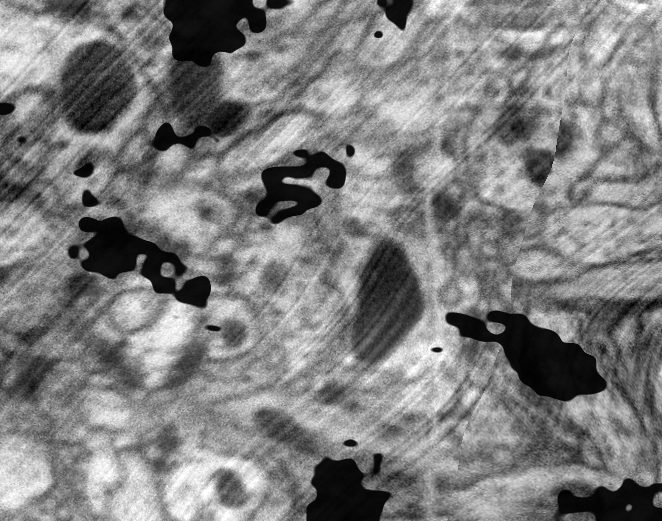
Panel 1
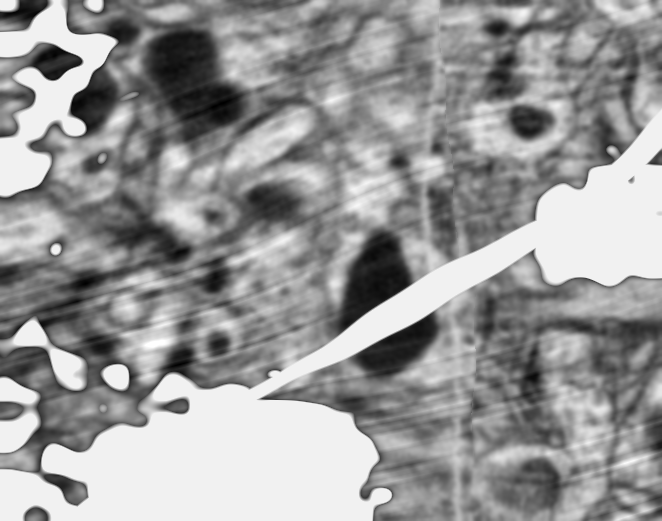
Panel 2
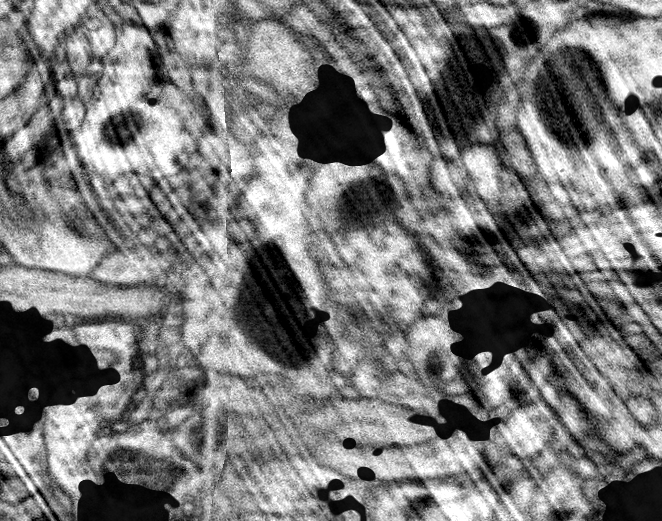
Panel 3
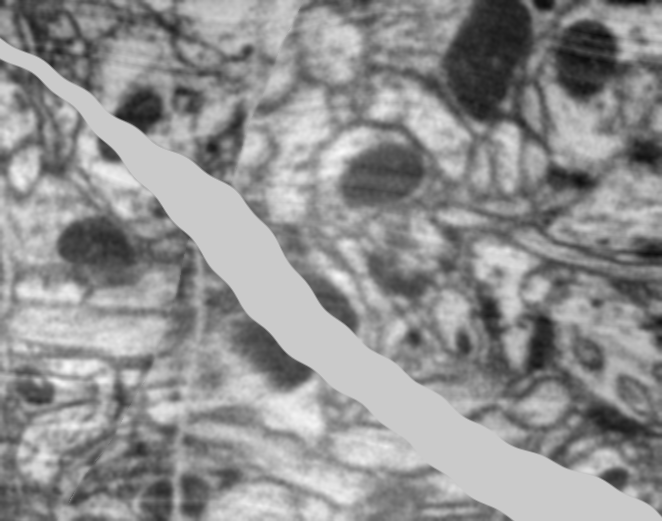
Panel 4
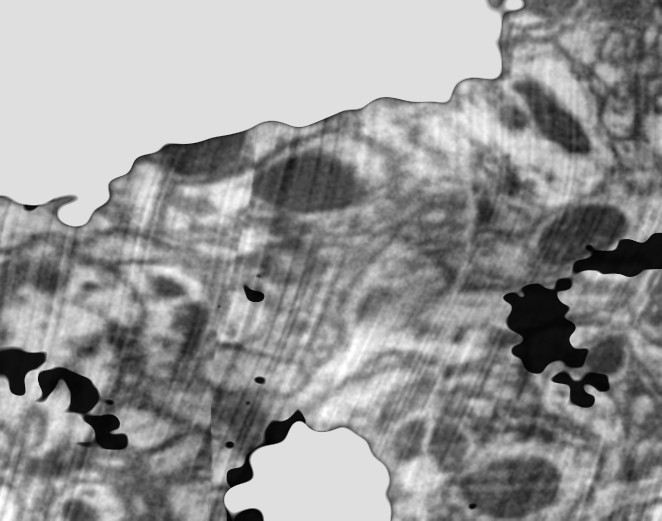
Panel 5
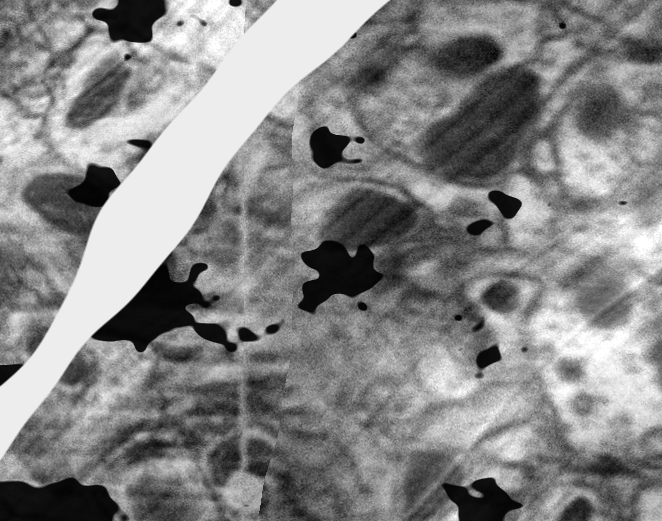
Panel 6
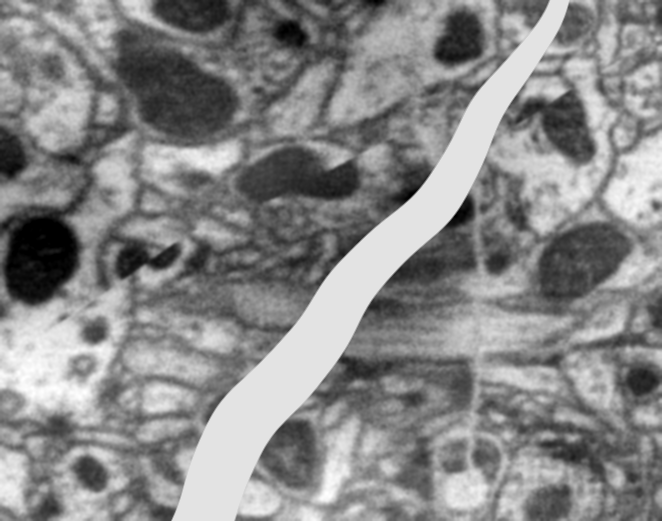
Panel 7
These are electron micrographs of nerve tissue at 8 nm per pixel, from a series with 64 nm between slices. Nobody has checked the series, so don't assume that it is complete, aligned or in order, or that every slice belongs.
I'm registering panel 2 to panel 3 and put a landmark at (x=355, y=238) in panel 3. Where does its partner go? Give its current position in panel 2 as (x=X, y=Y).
(x=289, y=236)

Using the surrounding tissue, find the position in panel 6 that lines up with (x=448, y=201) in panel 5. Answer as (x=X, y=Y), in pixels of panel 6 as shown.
(x=264, y=219)

